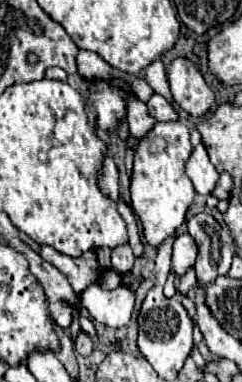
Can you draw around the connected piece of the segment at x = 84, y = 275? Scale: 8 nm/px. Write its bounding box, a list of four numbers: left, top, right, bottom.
[38,244,102,296]

